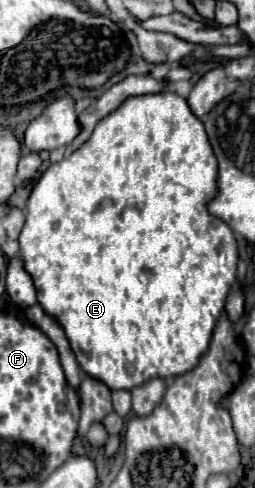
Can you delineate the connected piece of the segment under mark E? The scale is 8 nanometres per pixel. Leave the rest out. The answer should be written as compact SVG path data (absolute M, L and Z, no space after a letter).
M173 91L155 93L155 95L139 95L129 97L119 109L109 113L99 121L89 141L85 141L77 151L53 163L33 187L27 201L27 221L19 235L21 245L21 261L25 271L31 275L37 289L37 303L43 311L53 317L65 331L71 351L81 367L81 371L101 383L105 383L111 391L133 389L151 379L167 379L189 373L197 367L203 353L209 349L209 341L215 329L215 323L225 307L225 299L231 283L237 275L237 243L231 227L213 217L207 211L207 201L215 197L215 177L217 177L217 161L211 151L207 133L203 123L191 113L187 101Z

